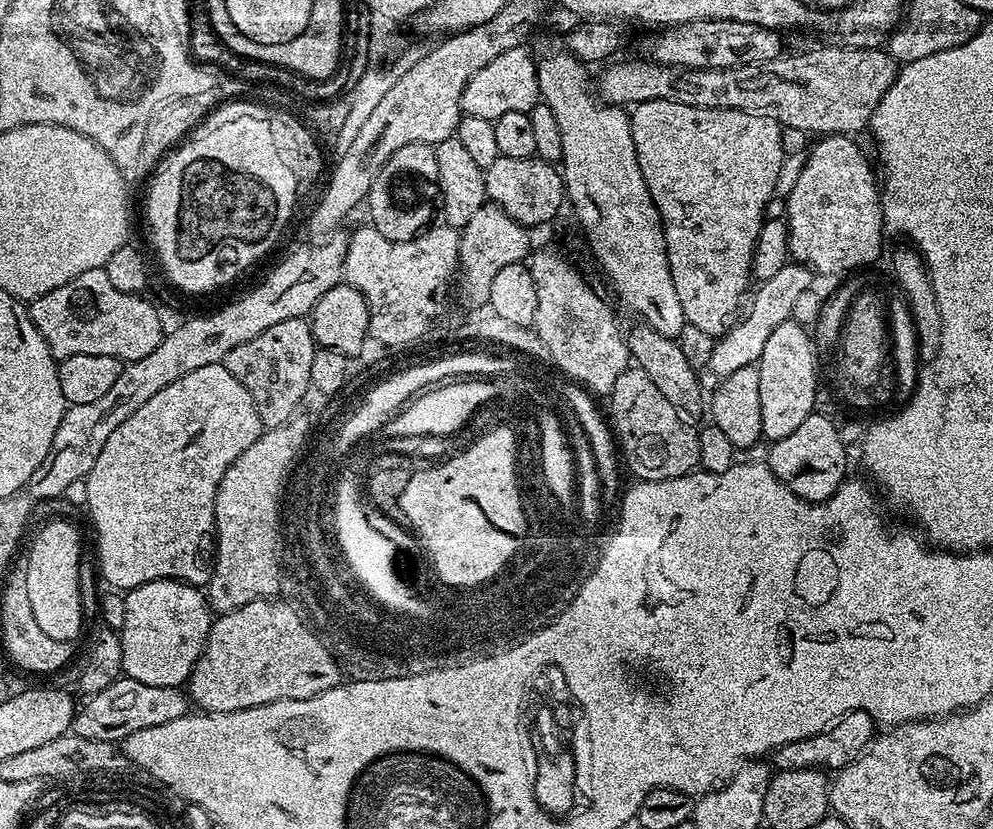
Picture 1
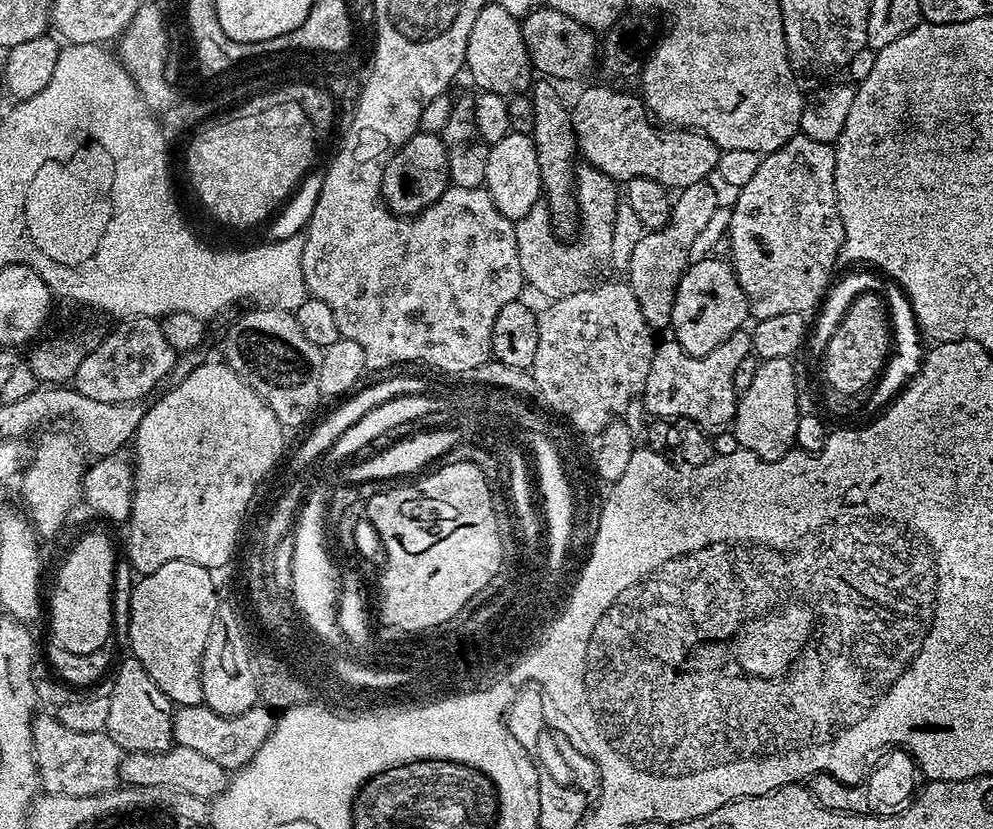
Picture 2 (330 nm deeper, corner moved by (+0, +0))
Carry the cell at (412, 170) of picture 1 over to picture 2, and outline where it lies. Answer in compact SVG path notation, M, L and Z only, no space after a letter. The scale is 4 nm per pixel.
M417 131L390 158L382 174L380 196L384 204L396 216L416 216L425 212L450 186L446 146L443 139L435 132Z

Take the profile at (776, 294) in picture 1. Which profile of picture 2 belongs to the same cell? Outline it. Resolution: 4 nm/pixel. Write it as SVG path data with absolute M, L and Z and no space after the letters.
M744 330L730 334L722 346L705 356L686 354L677 340L667 339L657 343L650 374L646 374L642 399L647 415L662 420L689 420L709 434L725 431L736 416L734 370L738 370L742 358L753 355L751 335Z

